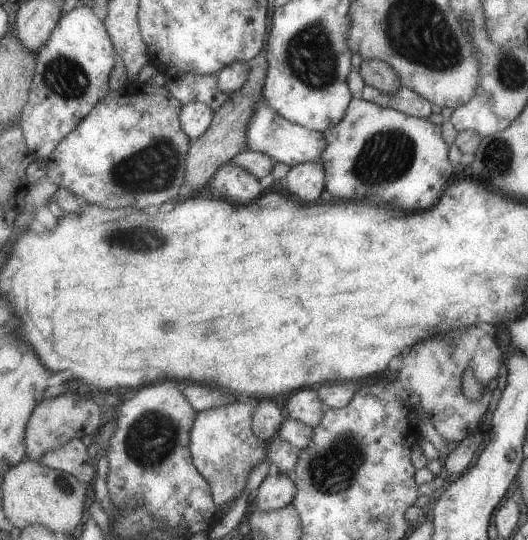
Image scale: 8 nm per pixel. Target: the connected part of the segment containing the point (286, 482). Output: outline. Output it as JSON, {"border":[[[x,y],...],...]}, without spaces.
{"border":[[[278,472],[277,475],[267,476],[258,488],[250,511],[260,509],[264,512],[275,511],[292,502],[296,487],[287,474]]]}

